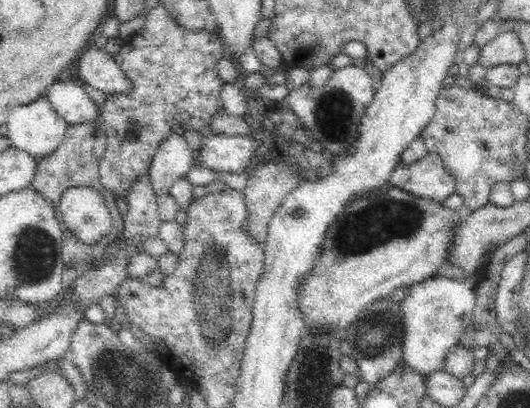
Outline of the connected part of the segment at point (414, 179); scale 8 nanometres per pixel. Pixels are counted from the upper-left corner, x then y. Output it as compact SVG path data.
M428 153L414 164L401 164L390 173L389 182L403 192L438 203L456 193L455 181L437 154Z

